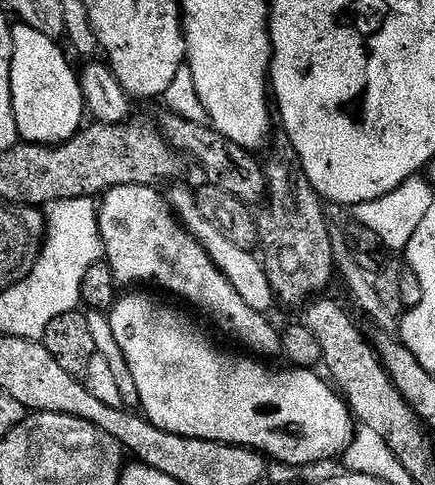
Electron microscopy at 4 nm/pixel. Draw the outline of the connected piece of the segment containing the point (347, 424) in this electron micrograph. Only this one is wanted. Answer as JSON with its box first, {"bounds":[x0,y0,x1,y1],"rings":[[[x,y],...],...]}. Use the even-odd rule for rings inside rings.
{"bounds":[109,292,356,466],"rings":[[[127,292],[124,298],[123,295],[116,297],[109,317],[113,336],[121,352],[125,352],[125,364],[129,364],[129,372],[133,372],[141,413],[148,422],[177,436],[244,446],[266,456],[272,463],[284,462],[287,466],[311,466],[314,462],[338,459],[354,440],[356,419],[346,398],[326,377],[318,378],[311,368],[274,370],[258,357],[226,354],[195,327],[189,315],[166,306],[151,294],[139,293],[143,292]]]}

